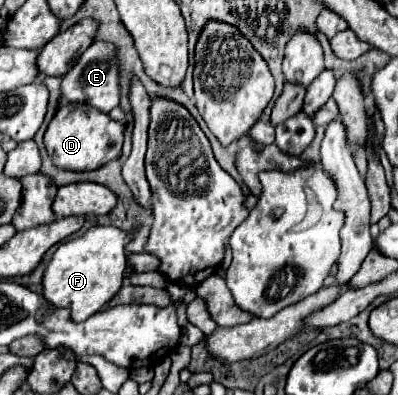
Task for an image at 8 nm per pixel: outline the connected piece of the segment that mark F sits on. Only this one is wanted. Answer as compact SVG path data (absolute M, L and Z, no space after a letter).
M93 226L83 236L59 244L43 276L43 296L57 308L69 308L75 322L103 310L123 284L125 244L127 232L117 226Z

